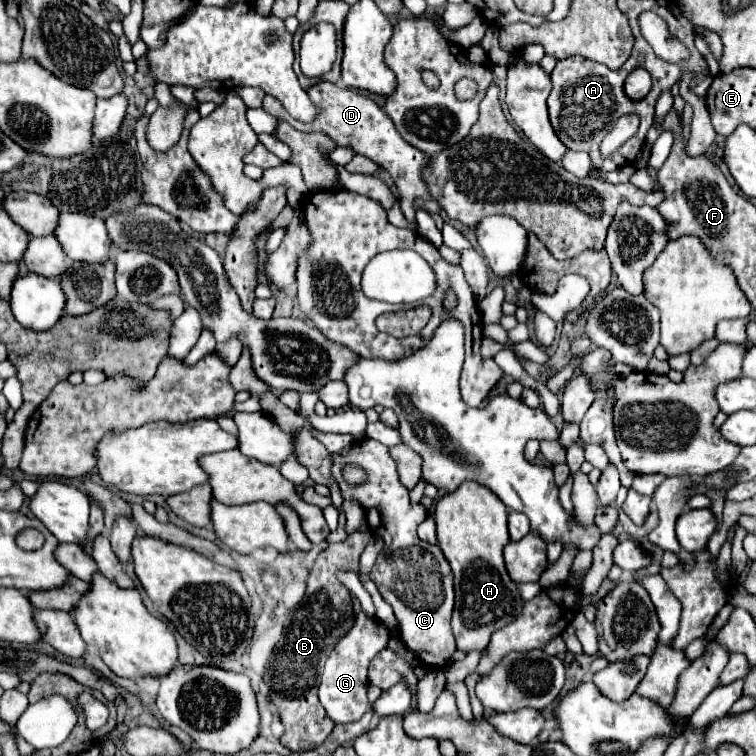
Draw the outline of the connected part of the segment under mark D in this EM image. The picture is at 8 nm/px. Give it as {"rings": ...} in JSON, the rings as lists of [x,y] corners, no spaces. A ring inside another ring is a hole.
{"rings":[[[320,81],[320,83],[312,85],[312,87],[308,87],[306,93],[308,93],[310,101],[320,109],[320,113],[316,115],[316,121],[312,121],[312,123],[302,123],[302,121],[292,119],[290,113],[272,95],[264,97],[262,109],[266,113],[270,113],[272,117],[288,121],[298,131],[324,131],[328,137],[332,137],[336,141],[336,145],[352,147],[356,153],[360,153],[360,155],[372,159],[374,163],[378,163],[380,167],[384,167],[392,175],[392,179],[396,181],[404,215],[408,219],[414,219],[414,199],[422,197],[422,199],[430,201],[426,185],[420,179],[420,169],[428,161],[428,155],[424,155],[422,151],[418,151],[416,147],[406,143],[400,137],[400,133],[396,131],[394,123],[384,115],[384,111],[370,97],[366,97],[362,93],[356,93],[356,91],[348,89],[348,87],[340,89],[338,85],[328,83],[328,81]]]}

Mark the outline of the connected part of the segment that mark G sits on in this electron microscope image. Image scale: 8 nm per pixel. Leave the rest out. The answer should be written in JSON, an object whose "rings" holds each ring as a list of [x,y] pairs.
{"rings":[[[364,611],[356,615],[356,621],[352,629],[336,643],[334,651],[330,653],[324,673],[322,673],[322,683],[320,683],[320,703],[326,709],[326,713],[334,719],[334,723],[350,723],[358,721],[370,707],[370,701],[366,697],[368,689],[368,665],[370,661],[388,645],[390,631],[388,627],[376,619],[368,617]]]}

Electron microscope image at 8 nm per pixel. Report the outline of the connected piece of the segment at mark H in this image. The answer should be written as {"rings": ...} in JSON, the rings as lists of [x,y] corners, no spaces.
{"rings":[[[464,481],[456,493],[446,493],[434,503],[438,547],[454,573],[456,605],[452,631],[456,647],[466,653],[482,651],[496,629],[502,629],[522,613],[522,597],[502,559],[502,549],[510,541],[506,517],[508,507],[496,499],[496,493],[484,489],[484,485],[476,485],[476,481]]]}

